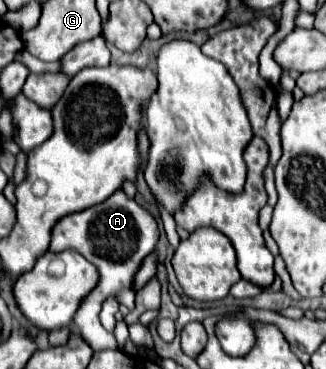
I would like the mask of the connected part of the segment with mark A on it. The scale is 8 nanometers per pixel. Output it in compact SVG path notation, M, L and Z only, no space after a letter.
M123 191L113 193L107 201L101 205L95 205L91 209L65 215L61 221L55 223L51 233L51 251L63 251L63 249L75 249L79 251L87 261L91 261L101 275L99 285L95 291L81 303L73 325L77 331L87 339L93 351L103 349L117 349L117 341L113 333L103 328L99 320L101 303L109 295L119 295L119 301L129 309L135 308L135 293L129 289L135 271L139 269L141 261L155 249L159 239L159 227L157 221L147 213L143 207L139 207L133 199L129 199Z

